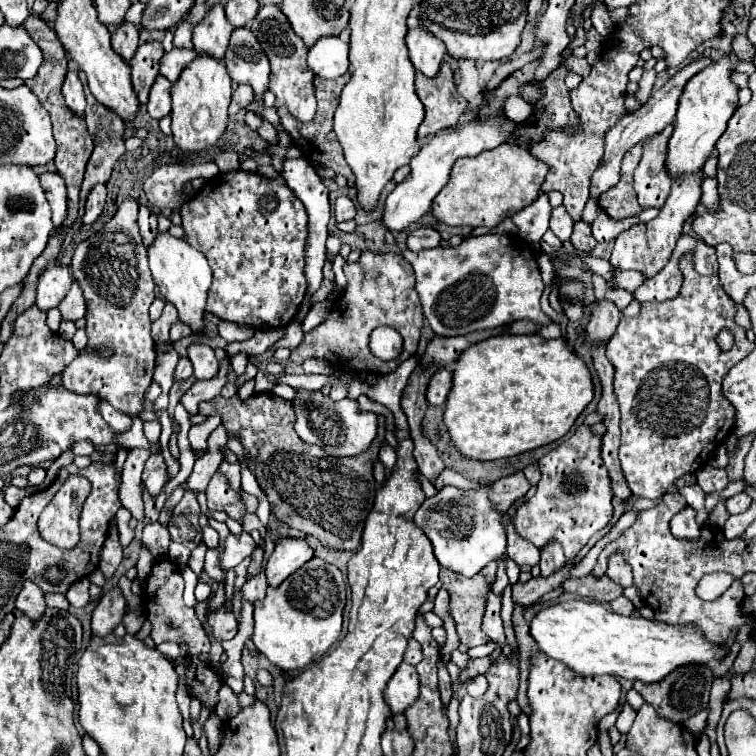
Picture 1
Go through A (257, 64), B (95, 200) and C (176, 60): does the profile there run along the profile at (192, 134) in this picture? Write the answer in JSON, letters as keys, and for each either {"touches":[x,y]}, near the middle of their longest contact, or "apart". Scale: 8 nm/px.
{"A":{"touches":[227,72]},"B":"apart","C":{"touches":[183,68]}}

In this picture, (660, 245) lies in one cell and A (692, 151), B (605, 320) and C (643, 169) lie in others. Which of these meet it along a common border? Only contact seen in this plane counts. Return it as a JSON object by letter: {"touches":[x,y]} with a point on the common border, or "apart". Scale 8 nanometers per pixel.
{"A":{"touches":[687,172]},"B":"apart","C":{"touches":[668,195]}}

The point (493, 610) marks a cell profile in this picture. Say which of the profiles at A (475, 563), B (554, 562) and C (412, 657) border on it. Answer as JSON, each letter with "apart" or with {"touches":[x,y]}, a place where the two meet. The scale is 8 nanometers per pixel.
{"A":"apart","B":"apart","C":"apart"}

